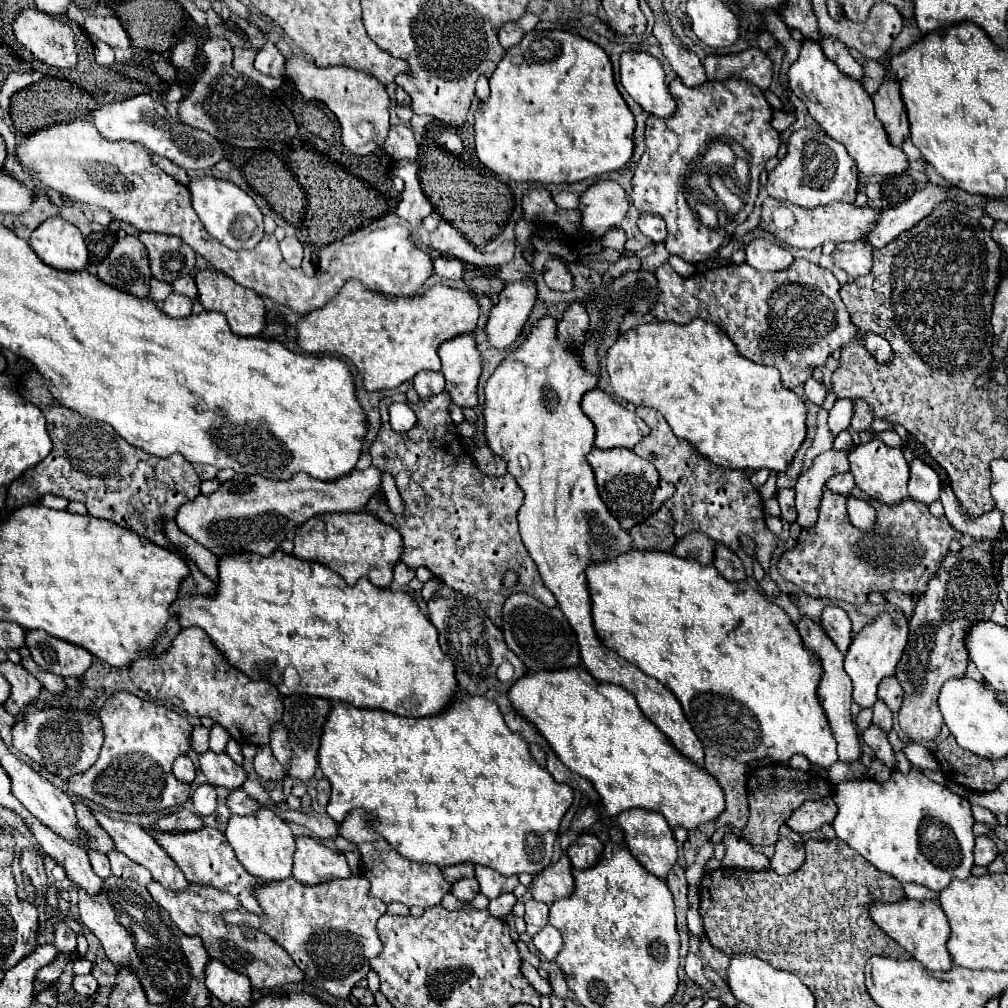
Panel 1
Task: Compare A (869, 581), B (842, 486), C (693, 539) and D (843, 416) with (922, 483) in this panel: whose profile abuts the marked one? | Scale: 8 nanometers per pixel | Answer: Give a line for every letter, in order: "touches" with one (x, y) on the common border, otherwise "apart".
A: touches (918, 500)
B: apart
C: apart
D: apart

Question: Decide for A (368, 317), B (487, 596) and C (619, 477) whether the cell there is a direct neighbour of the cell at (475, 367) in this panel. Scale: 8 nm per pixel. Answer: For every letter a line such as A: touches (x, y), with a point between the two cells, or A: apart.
A: touches (444, 342)
B: touches (450, 395)
C: apart

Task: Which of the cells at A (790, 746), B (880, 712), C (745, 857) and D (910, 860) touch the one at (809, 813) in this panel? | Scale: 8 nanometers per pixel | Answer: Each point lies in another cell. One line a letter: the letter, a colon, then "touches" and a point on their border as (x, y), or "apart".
A: apart
B: apart
C: apart
D: touches (836, 808)

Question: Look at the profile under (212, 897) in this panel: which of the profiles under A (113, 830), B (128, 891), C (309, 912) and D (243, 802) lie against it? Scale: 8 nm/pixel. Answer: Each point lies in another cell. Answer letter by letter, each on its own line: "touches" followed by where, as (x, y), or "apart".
A: touches (170, 888)
B: touches (175, 923)
C: touches (265, 934)
D: apart

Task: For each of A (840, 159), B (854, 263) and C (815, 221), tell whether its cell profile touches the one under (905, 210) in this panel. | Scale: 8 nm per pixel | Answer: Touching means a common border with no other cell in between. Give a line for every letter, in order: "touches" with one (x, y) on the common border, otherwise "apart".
A: apart
B: touches (867, 244)
C: touches (872, 226)

